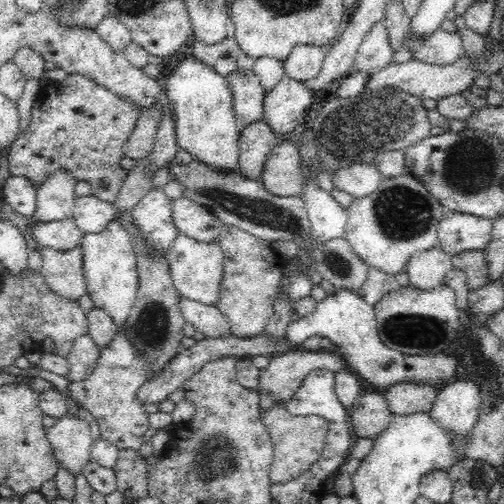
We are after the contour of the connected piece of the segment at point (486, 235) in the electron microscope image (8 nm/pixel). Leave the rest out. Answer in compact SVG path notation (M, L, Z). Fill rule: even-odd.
M445 213L436 230L438 246L449 255L482 250L490 242L493 221L470 213Z

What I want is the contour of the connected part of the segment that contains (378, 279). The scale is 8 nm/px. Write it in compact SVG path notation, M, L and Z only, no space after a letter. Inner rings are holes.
M372 267L368 272L364 286L361 286L359 292L367 304L374 306L384 294L408 284L408 273L405 270L394 275Z

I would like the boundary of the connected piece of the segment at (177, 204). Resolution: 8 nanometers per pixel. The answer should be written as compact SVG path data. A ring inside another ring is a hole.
M184 196L172 202L172 214L178 232L202 242L216 241L223 227L208 207Z

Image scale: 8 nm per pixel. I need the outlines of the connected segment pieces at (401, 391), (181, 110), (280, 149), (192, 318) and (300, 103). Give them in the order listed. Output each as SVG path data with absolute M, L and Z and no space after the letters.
M404 382L389 386L385 391L392 414L412 414L430 411L439 393L436 385L424 382Z
M191 55L174 68L165 86L179 148L192 153L194 160L212 167L238 170L240 128L234 112L230 79Z
M284 139L272 148L261 179L266 189L274 195L285 197L300 195L305 181L298 142Z
M181 297L179 308L185 322L195 327L195 331L202 333L206 339L228 339L233 336L227 316L215 305L204 305Z
M285 75L273 90L265 94L263 121L269 124L276 134L288 134L307 120L312 104L314 104L314 94L305 83Z

